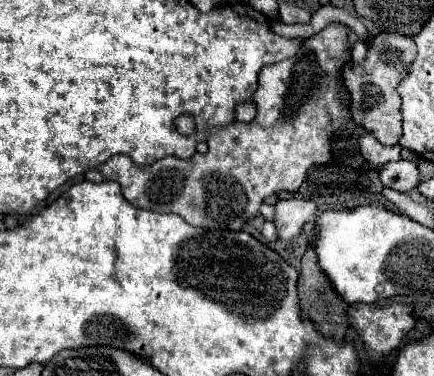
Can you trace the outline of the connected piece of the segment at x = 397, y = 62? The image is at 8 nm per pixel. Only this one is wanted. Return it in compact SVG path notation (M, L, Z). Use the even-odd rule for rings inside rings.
M378 35L368 45L368 57L364 63L356 65L350 63L344 69L344 87L350 93L352 99L352 117L358 125L362 125L366 131L370 131L382 145L394 147L400 143L402 137L402 119L400 119L400 93L398 85L402 77L406 77L410 65L416 57L416 45L410 37L402 35Z

